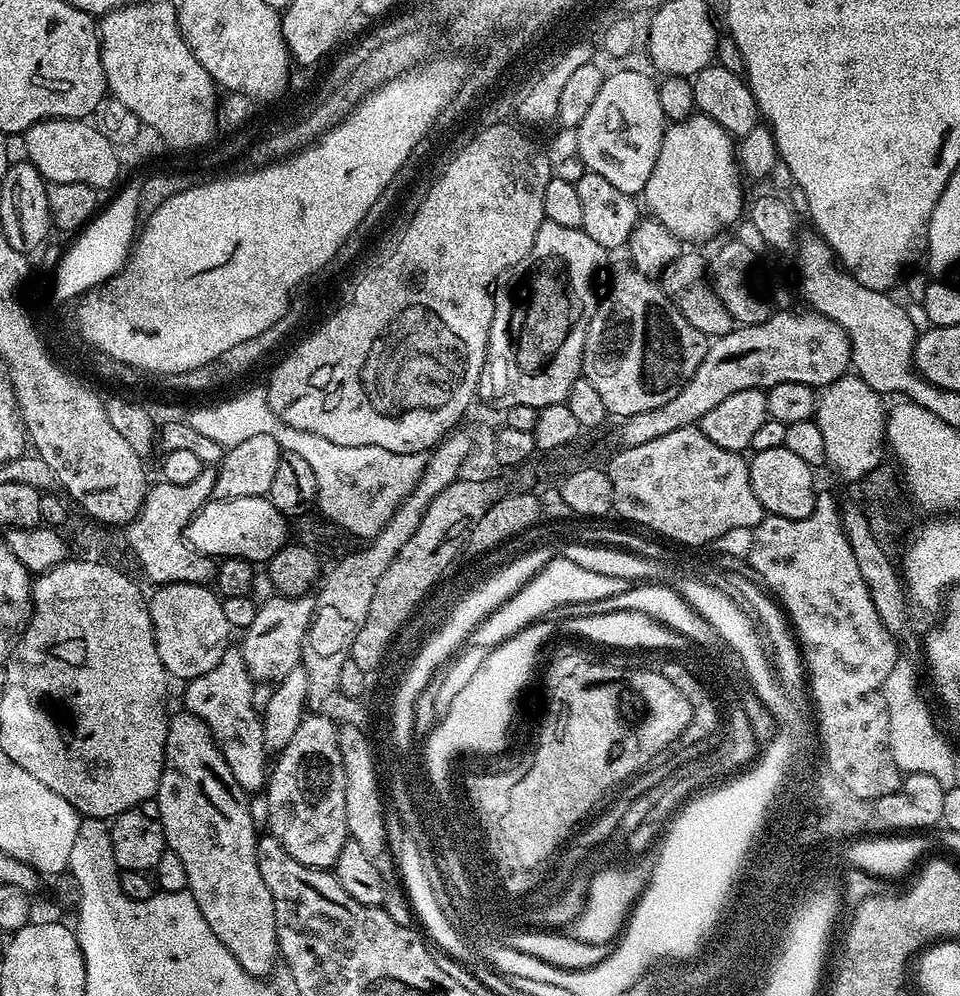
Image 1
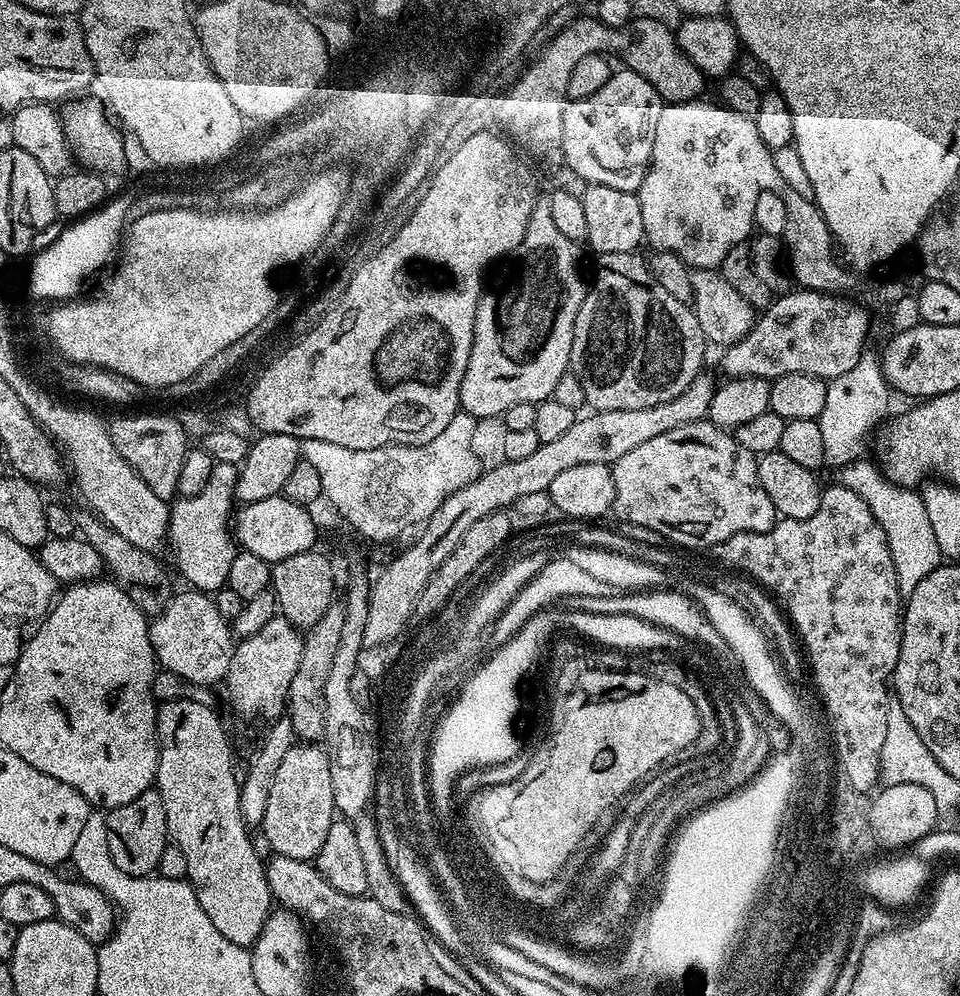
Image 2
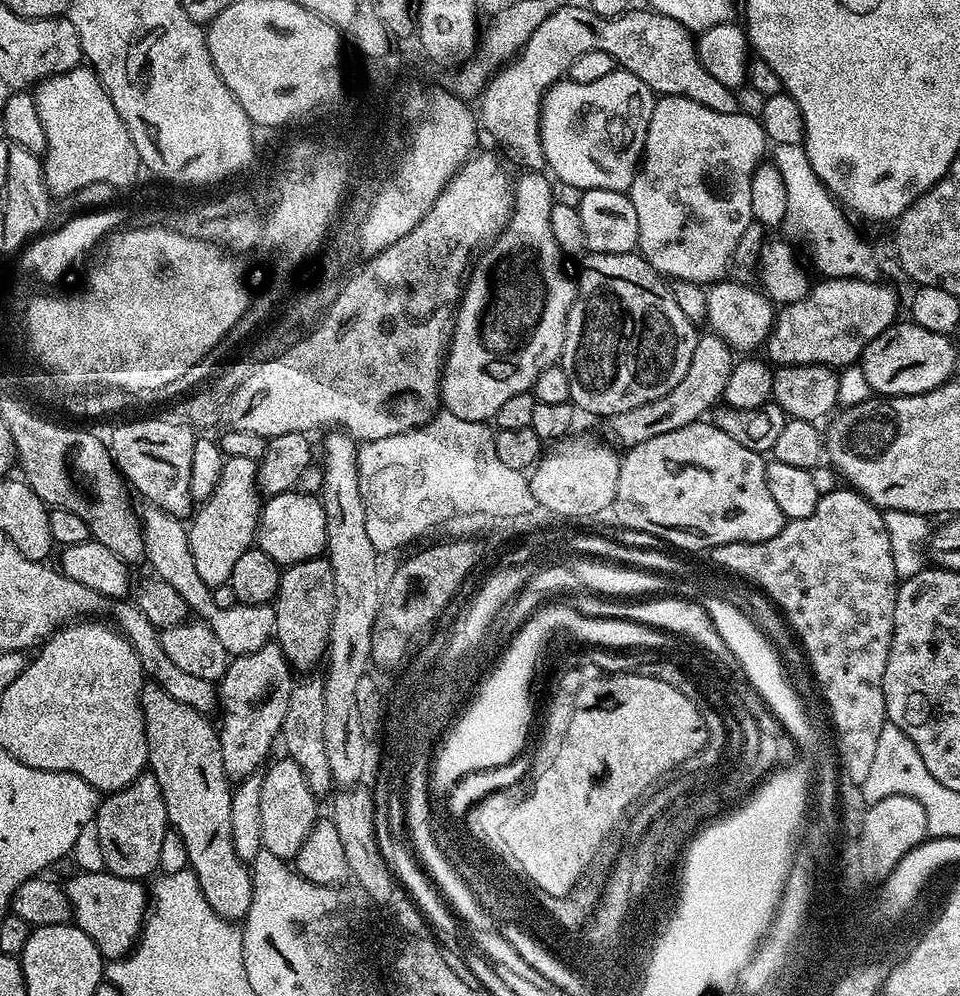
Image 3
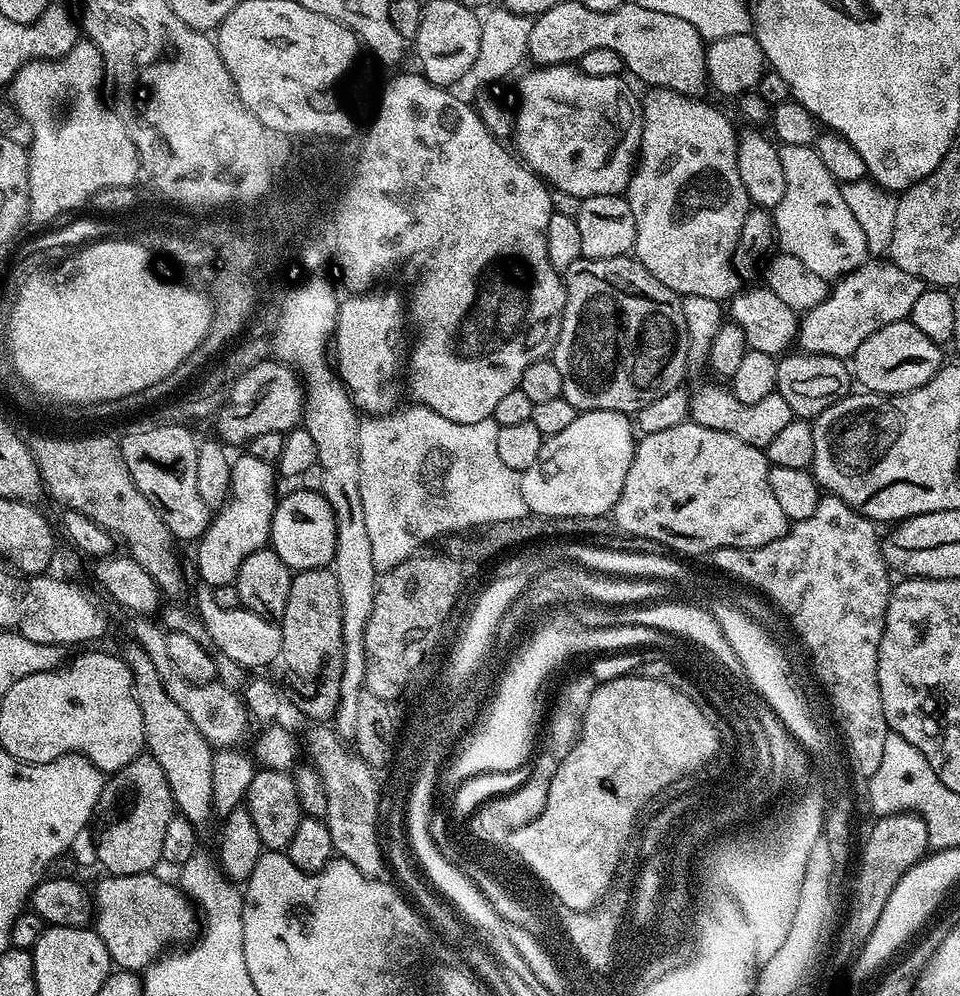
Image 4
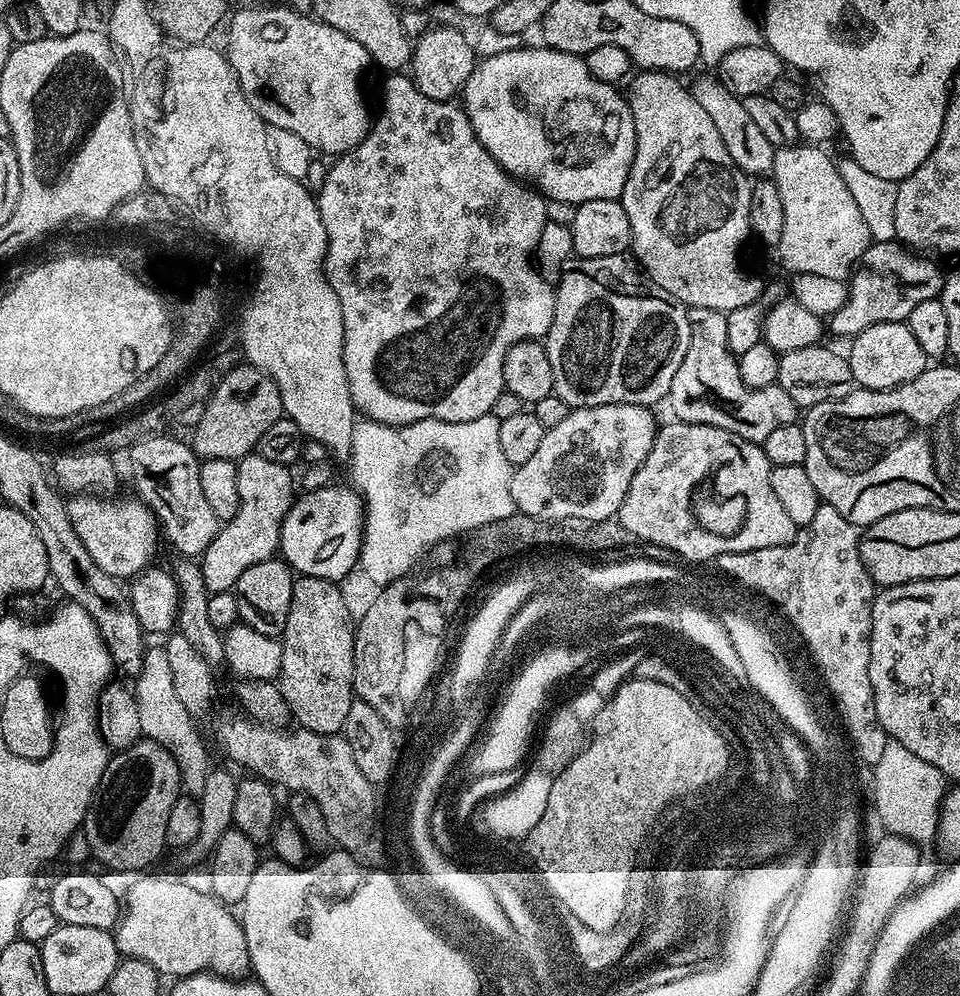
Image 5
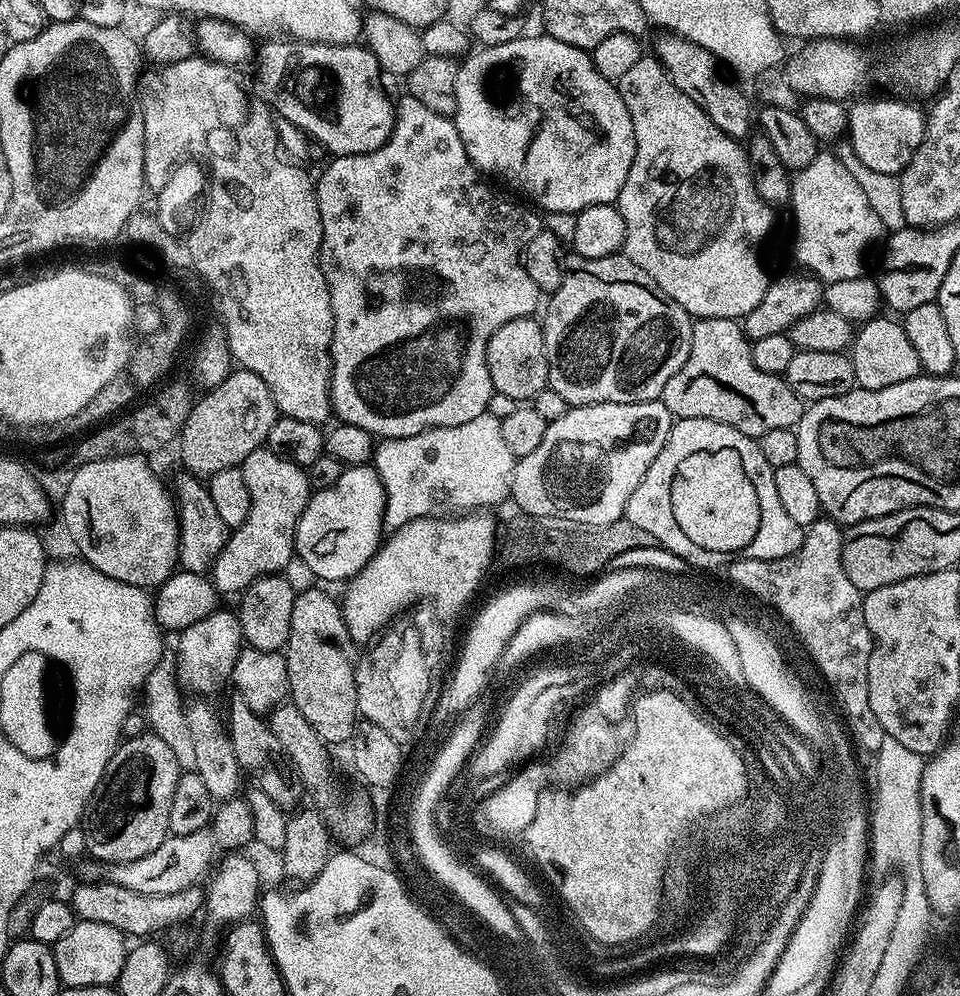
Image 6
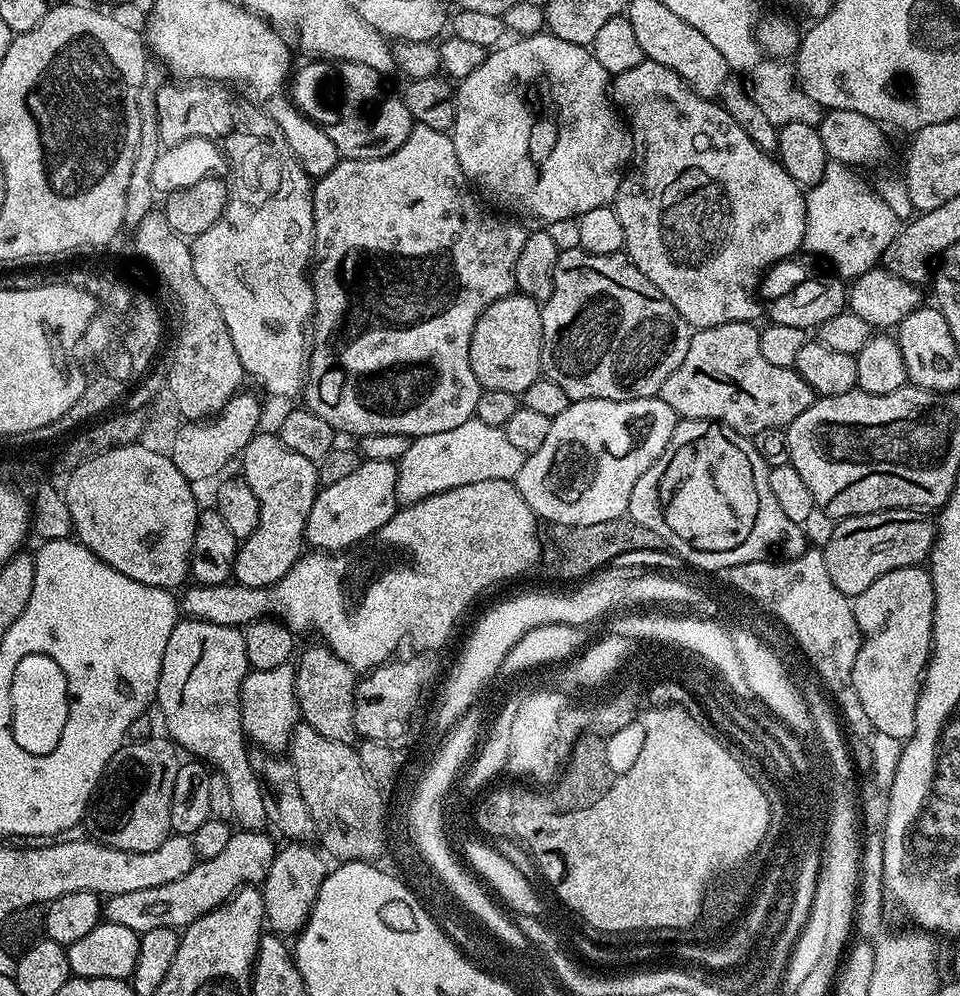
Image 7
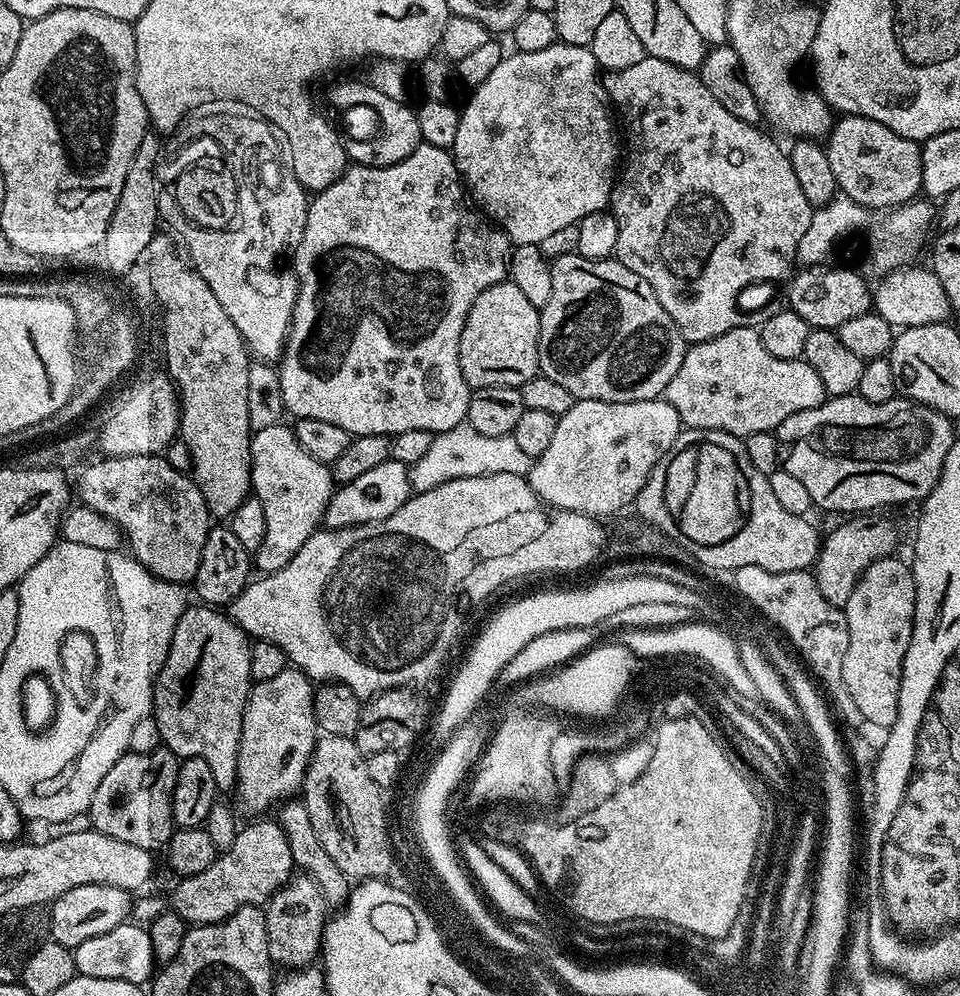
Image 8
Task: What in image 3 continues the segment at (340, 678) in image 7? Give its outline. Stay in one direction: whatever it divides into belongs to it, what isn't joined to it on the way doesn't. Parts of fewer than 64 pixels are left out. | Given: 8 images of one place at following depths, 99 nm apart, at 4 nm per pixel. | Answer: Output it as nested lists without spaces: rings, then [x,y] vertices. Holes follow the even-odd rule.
[[[326,558],[303,560],[287,565],[280,573],[280,593],[274,601],[276,634],[284,657],[293,669],[316,668],[325,663],[328,635],[336,609],[334,570]]]

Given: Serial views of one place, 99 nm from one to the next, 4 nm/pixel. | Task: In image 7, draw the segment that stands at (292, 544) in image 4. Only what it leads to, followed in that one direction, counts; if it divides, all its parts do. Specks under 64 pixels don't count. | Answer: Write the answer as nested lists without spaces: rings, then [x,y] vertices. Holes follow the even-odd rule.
[[[365,459],[339,482],[323,485],[310,506],[304,539],[313,549],[335,554],[355,549],[379,528],[386,526],[398,510],[396,499],[396,464]]]

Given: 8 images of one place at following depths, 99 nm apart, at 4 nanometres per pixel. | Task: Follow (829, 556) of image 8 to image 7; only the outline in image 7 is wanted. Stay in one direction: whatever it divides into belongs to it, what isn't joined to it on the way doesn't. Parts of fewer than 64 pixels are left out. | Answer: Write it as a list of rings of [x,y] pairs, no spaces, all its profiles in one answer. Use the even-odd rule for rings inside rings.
[[[895,508],[835,521],[833,528],[836,529],[822,544],[830,582],[834,582],[842,594],[854,598],[862,594],[866,586],[878,582],[882,574],[890,574],[890,570],[923,565],[931,557],[938,531],[937,521],[928,516],[931,515],[924,510]]]

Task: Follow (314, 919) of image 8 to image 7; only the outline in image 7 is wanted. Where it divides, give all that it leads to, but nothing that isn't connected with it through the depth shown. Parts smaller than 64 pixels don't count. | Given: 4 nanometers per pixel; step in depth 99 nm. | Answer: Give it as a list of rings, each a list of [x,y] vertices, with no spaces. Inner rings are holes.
[[[288,842],[283,846],[285,848],[281,847],[272,860],[262,885],[264,919],[273,933],[292,938],[308,921],[308,915],[312,913],[312,904],[318,898],[318,890],[330,868],[329,865],[324,865],[325,857],[311,843]]]

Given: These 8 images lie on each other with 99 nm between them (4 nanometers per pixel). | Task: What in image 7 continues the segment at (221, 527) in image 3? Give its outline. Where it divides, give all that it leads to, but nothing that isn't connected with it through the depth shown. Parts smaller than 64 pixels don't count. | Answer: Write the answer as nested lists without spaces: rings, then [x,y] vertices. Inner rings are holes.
[[[257,431],[256,437],[244,447],[242,453],[244,481],[250,486],[250,490],[254,490],[254,498],[258,498],[258,526],[255,527],[254,534],[250,534],[250,538],[239,541],[232,574],[235,583],[247,588],[269,588],[296,565],[302,555],[300,547],[305,547],[306,544],[304,531],[310,518],[310,506],[314,506],[314,498],[321,487],[317,461],[302,458],[302,454],[294,454],[294,450],[280,441],[279,435],[272,433],[271,436],[264,431]]]

